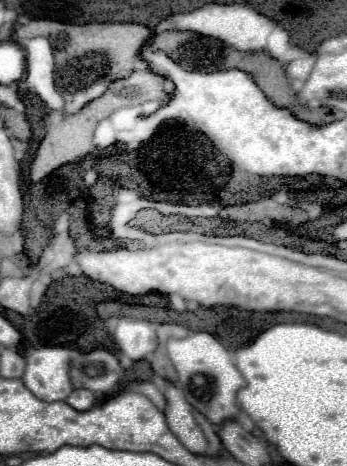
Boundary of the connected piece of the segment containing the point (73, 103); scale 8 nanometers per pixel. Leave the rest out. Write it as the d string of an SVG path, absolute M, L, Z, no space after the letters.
M32 20L20 28L20 36L46 36L54 46L56 56L56 86L66 100L66 114L78 112L82 106L102 96L110 82L132 74L132 64L140 54L152 30L144 24L132 22L92 22L92 24L66 24L56 20Z

